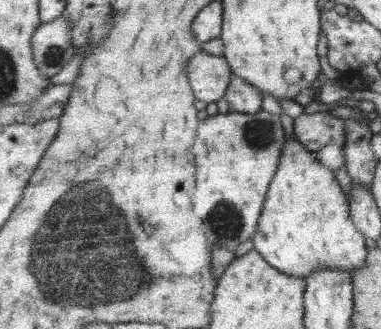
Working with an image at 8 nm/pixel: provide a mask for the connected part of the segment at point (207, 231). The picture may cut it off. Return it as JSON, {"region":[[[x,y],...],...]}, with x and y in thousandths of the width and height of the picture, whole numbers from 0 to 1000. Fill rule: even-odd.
{"region":[[[690,334],[669,350],[619,340],[567,347],[522,368],[522,380],[512,386],[501,444],[501,465],[512,477],[512,581],[501,623],[512,653],[528,669],[533,714],[559,751],[570,733],[575,751],[612,766],[627,739],[664,720],[701,571],[727,520],[735,453],[748,422],[732,374],[735,353],[711,350]]]}

